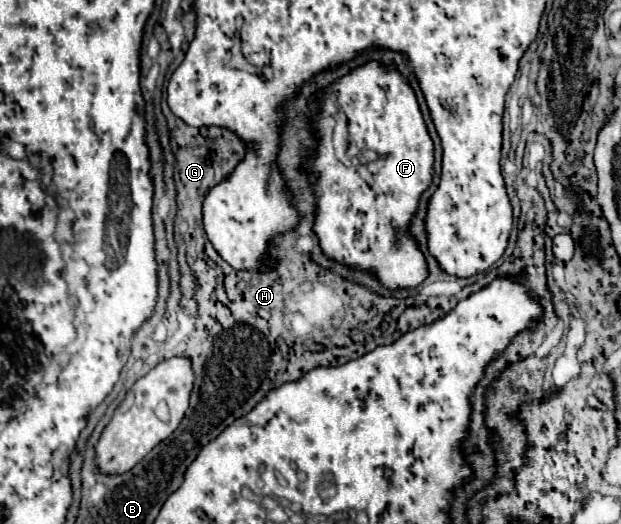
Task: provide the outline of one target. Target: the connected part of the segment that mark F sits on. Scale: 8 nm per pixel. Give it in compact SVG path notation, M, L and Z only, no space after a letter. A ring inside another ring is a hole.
M370 60L364 66L352 68L346 76L338 78L332 84L332 88L326 92L326 96L322 98L322 104L318 108L318 120L310 122L308 126L316 138L316 152L304 162L302 170L316 176L314 188L318 192L318 198L316 198L316 206L314 206L312 230L318 236L322 254L328 260L348 266L350 270L360 270L360 272L372 274L374 278L378 278L378 282L384 288L390 288L390 290L416 288L418 284L422 284L428 278L428 264L426 264L426 258L424 258L420 246L408 236L408 226L418 212L420 196L432 184L434 142L428 134L416 94L414 94L412 86L408 84L408 80L402 76L402 72L394 64L382 64L378 60ZM340 116L344 116L344 118L358 116L358 126L364 128L364 142L380 142L378 164L376 164L376 168L368 166L372 180L374 180L372 186L368 186L360 178L360 174L356 170L360 164L358 158L350 158L350 152L346 150L346 154L348 154L346 158L350 162L344 164L336 156L334 124L336 124L336 118L340 118Z

